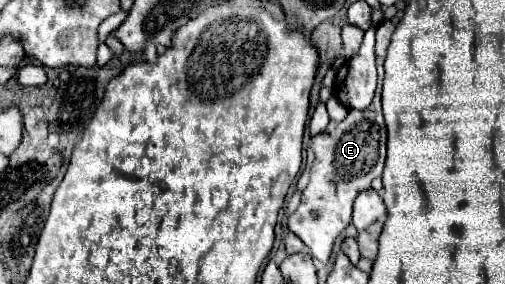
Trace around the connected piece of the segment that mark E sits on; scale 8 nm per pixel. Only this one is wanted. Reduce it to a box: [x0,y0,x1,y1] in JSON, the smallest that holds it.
[288,20,394,264]

